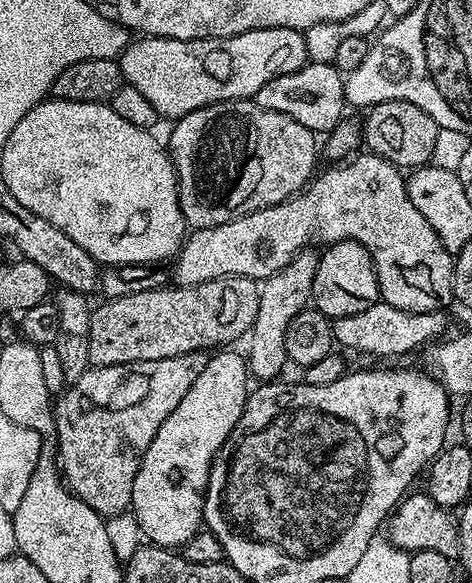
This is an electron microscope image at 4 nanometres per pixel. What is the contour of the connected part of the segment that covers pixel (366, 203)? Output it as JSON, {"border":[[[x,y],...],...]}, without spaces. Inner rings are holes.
{"border":[[[368,151],[358,152],[329,166],[330,169],[322,168],[300,193],[294,193],[283,203],[260,209],[222,225],[193,229],[182,241],[181,249],[172,262],[172,284],[198,285],[220,277],[251,277],[260,283],[275,275],[275,271],[287,267],[297,253],[308,250],[310,246],[321,244],[321,247],[328,247],[336,241],[354,241],[371,255],[377,286],[381,292],[380,300],[391,307],[399,307],[399,311],[422,313],[436,309],[448,310],[448,305],[454,304],[454,254],[448,253],[431,223],[427,223],[427,219],[419,215],[415,203],[411,203],[405,186],[406,174],[387,159]]]}

